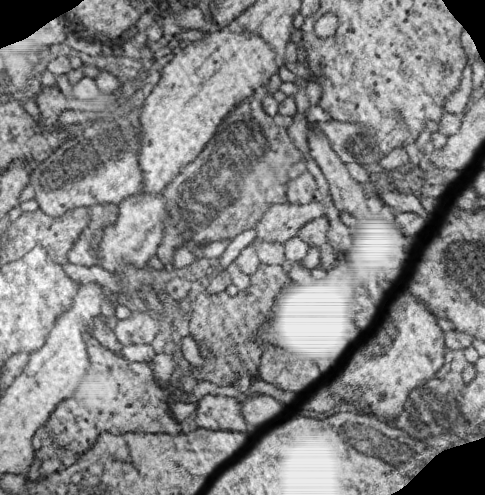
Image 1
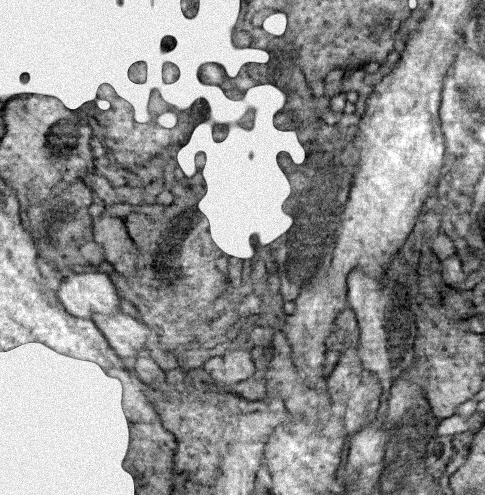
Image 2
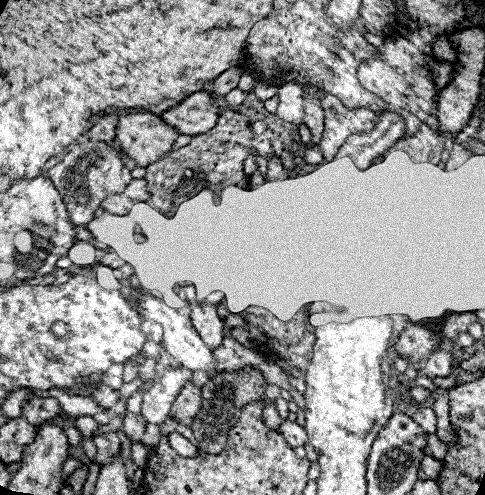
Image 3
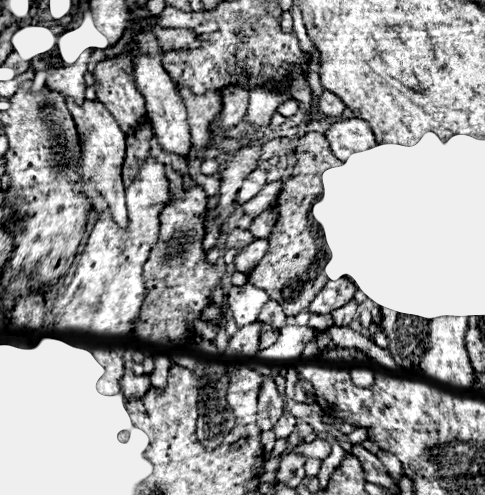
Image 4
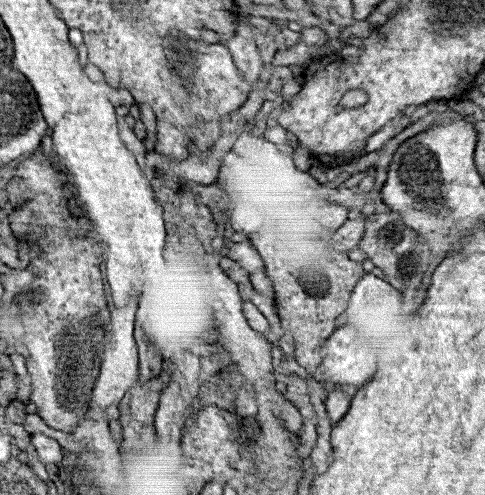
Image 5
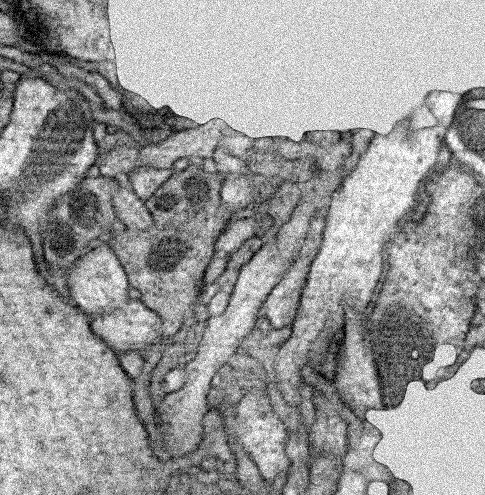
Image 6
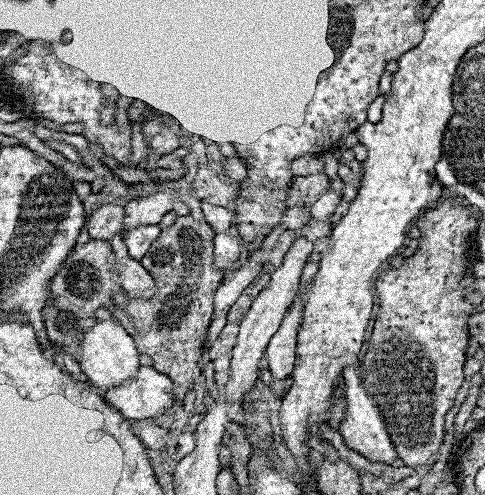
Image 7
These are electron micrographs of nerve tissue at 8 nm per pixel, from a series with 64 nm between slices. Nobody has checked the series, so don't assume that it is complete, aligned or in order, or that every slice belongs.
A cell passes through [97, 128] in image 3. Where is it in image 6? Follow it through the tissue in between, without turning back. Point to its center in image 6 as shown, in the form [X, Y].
[57, 278]

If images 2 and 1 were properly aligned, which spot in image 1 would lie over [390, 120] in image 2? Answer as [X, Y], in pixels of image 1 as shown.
[247, 70]

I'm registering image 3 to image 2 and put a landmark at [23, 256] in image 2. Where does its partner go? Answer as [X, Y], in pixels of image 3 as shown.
[66, 134]

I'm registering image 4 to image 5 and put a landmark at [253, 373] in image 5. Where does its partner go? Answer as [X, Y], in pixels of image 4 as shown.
[247, 126]

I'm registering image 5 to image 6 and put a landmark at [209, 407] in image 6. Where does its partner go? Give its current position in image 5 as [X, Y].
[256, 439]

